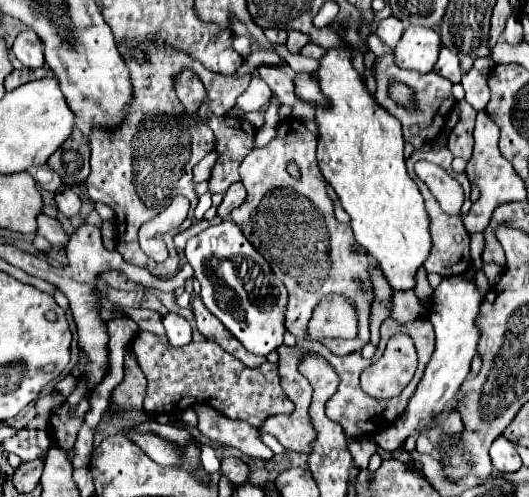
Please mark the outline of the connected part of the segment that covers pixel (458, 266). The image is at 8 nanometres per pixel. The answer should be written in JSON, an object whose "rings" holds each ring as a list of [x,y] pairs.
{"rings":[[[422,181],[418,183],[418,189],[420,189],[424,203],[426,203],[426,213],[430,217],[430,235],[432,235],[432,251],[430,251],[430,257],[424,263],[426,271],[434,271],[442,277],[462,275],[470,267],[470,247],[468,247],[470,239],[468,239],[468,233],[464,229],[462,215],[446,215]]]}

